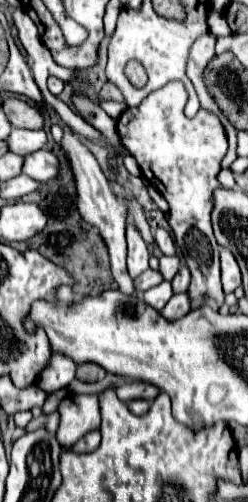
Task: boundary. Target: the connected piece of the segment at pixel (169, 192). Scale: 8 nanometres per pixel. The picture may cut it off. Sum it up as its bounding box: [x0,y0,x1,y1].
[117,82,227,308]

